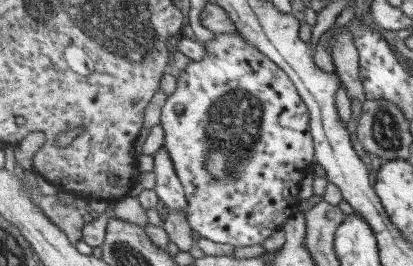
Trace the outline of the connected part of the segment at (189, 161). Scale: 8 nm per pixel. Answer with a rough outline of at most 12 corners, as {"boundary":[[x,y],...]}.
{"boundary":[[201,42],[162,110],[189,226],[261,245],[316,160],[285,70]]}

